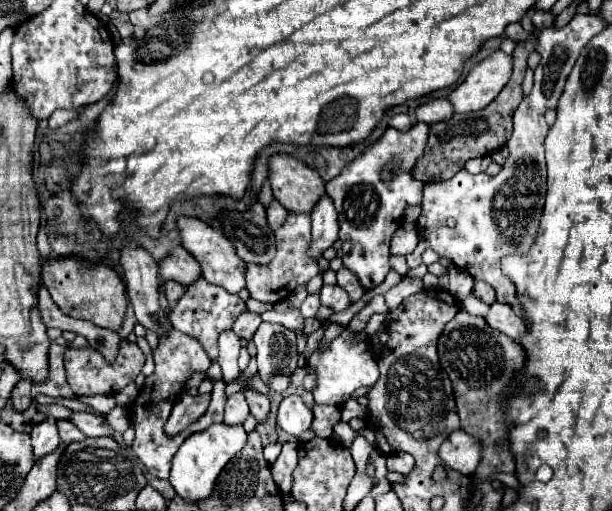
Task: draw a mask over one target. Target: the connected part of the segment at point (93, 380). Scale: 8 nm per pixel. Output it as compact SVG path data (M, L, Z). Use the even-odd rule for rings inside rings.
M128 339L120 341L120 351L112 363L106 361L104 355L92 347L82 347L82 349L68 347L64 353L64 365L66 365L68 383L76 395L86 395L86 397L94 397L102 393L110 395L110 393L118 393L122 387L126 387L130 381L136 379L136 375L144 367L144 353L136 343L130 343Z

